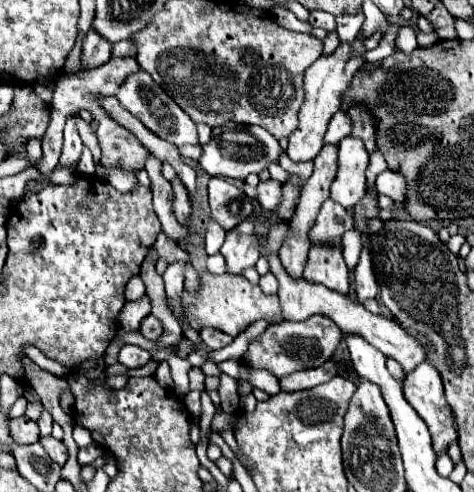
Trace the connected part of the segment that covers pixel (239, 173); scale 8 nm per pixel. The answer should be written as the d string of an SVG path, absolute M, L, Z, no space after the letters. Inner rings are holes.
M225 125L225 127L213 129L211 141L203 147L203 155L201 155L199 163L211 177L231 177L231 179L243 181L249 173L259 175L271 163L279 163L281 155L283 155L283 149L281 149L279 141L263 127L255 127L255 125L229 127L229 125ZM243 147L247 147L247 151L241 151Z

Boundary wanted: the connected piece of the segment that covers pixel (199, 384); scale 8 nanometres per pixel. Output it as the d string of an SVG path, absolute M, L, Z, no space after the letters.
M193 367L193 369L189 371L189 381L191 381L191 389L193 389L193 391L203 391L203 389L205 389L205 385L203 385L205 375L203 375L203 371L199 371L197 367Z

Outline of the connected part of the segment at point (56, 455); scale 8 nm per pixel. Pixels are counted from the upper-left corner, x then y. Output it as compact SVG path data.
M41 437L41 445L45 447L45 451L49 453L49 457L55 463L65 465L65 461L67 461L67 447L63 445L63 441L57 441L53 437Z

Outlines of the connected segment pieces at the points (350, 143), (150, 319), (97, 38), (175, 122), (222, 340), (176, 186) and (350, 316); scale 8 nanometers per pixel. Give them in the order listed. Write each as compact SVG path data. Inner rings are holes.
M347 137L339 143L339 169L331 185L331 199L335 199L345 209L365 195L365 169L369 165L369 153L361 139Z
M147 315L143 321L141 321L141 327L139 327L139 333L145 337L145 339L159 339L159 335L163 333L163 327L161 327L161 321L153 315Z
M93 27L89 29L85 41L83 41L83 61L89 67L97 67L101 63L105 63L111 55L111 43L107 39L103 39Z
M137 71L135 75L131 75L131 77L121 85L117 97L119 97L119 101L121 101L147 129L151 129L157 137L161 137L161 139L165 139L165 141L169 141L169 143L173 143L173 145L177 145L177 147L181 147L181 145L197 145L197 143L199 143L199 141L197 141L197 127L195 127L195 123L191 121L191 117L177 107L177 103L151 79L149 73Z
M203 329L203 331L199 331L199 335L209 349L221 349L221 347L225 347L233 341L231 335L223 333L223 331L217 331L217 329Z
M179 177L171 179L171 185L173 185L173 207L175 207L175 215L177 215L177 221L179 223L185 223L189 213L191 213L191 203L189 203L189 193L185 189L185 185L181 183Z
M267 255L269 259L269 265L271 265L271 273L277 277L279 281L279 303L281 303L281 311L283 311L283 319L287 321L301 321L301 319L307 319L311 315L327 315L331 317L339 329L345 333L345 335L363 335L363 339L367 339L373 347L377 347L385 357L393 357L401 363L403 367L403 375L409 375L421 361L425 361L425 347L413 339L409 333L405 333L395 319L385 319L381 315L373 315L369 313L361 303L357 301L351 301L349 297L337 293L337 291L329 291L327 287L323 285L313 285L313 283L307 283L305 279L293 279L287 275L287 271L283 269L281 261L277 255Z

